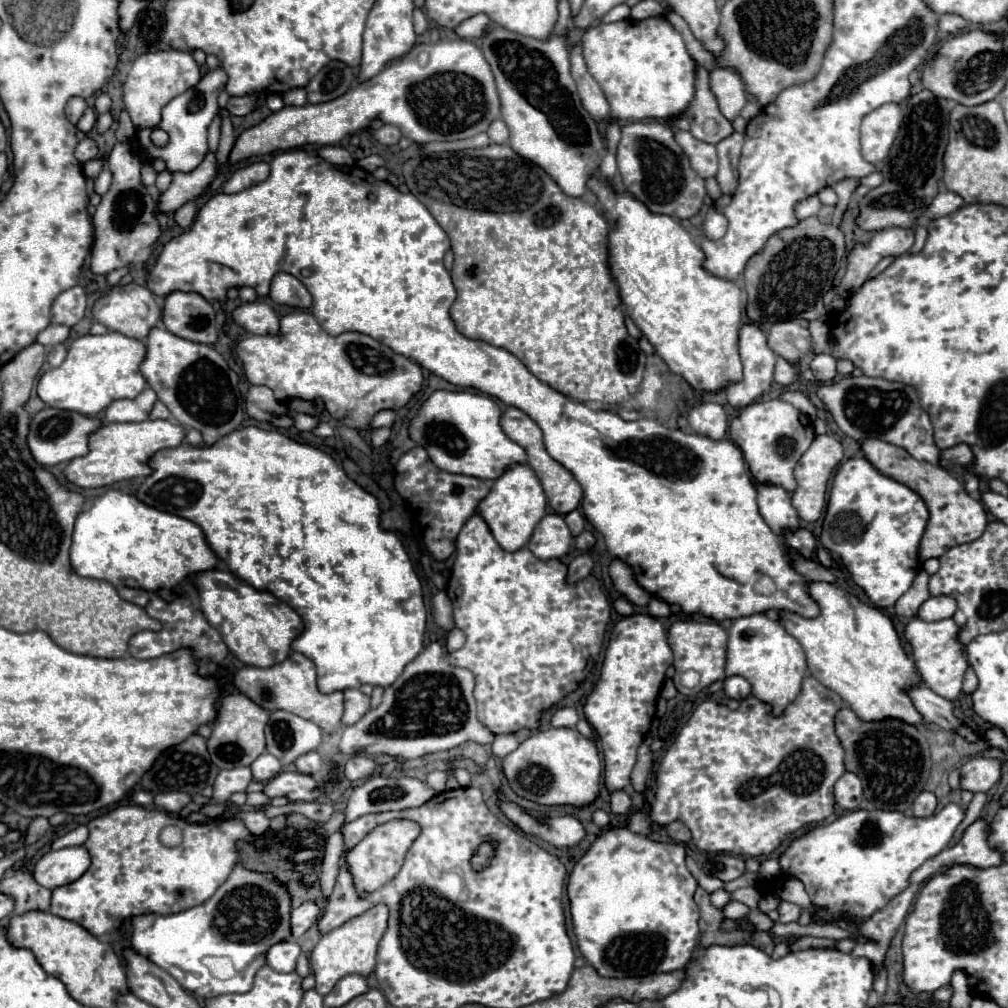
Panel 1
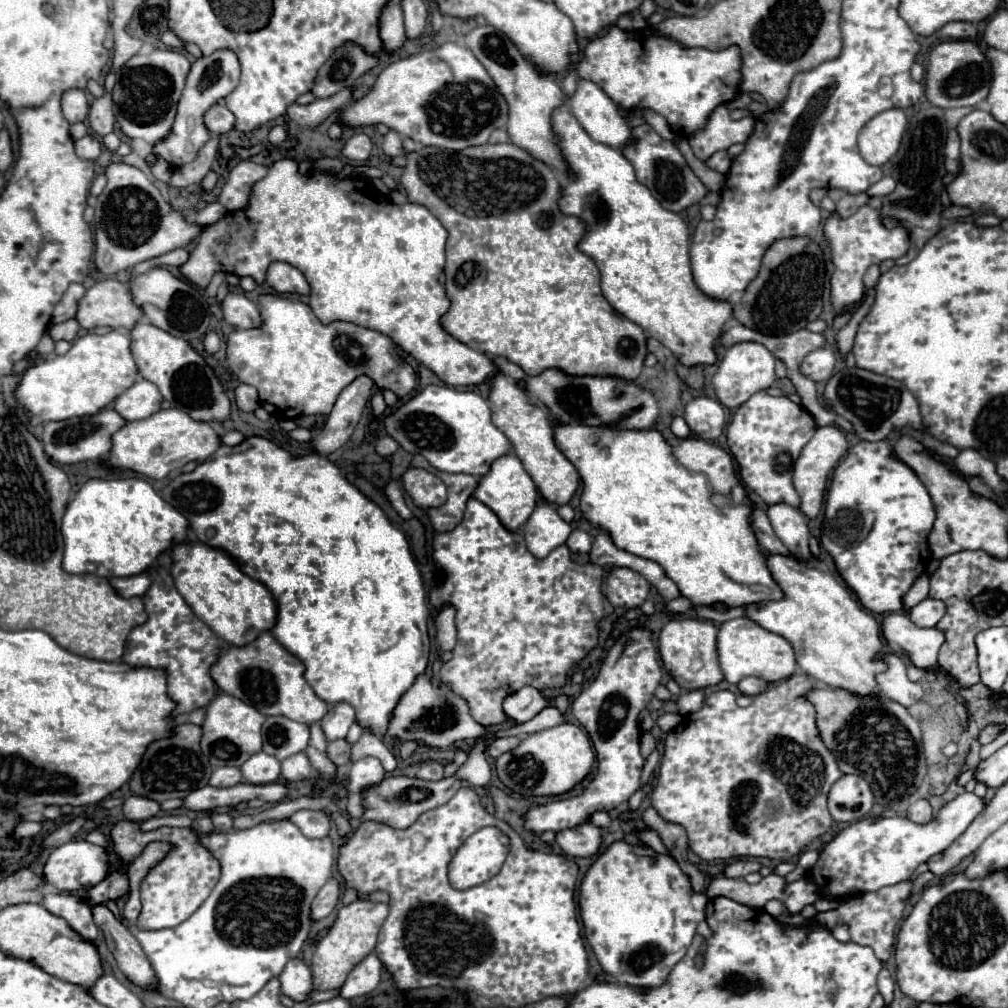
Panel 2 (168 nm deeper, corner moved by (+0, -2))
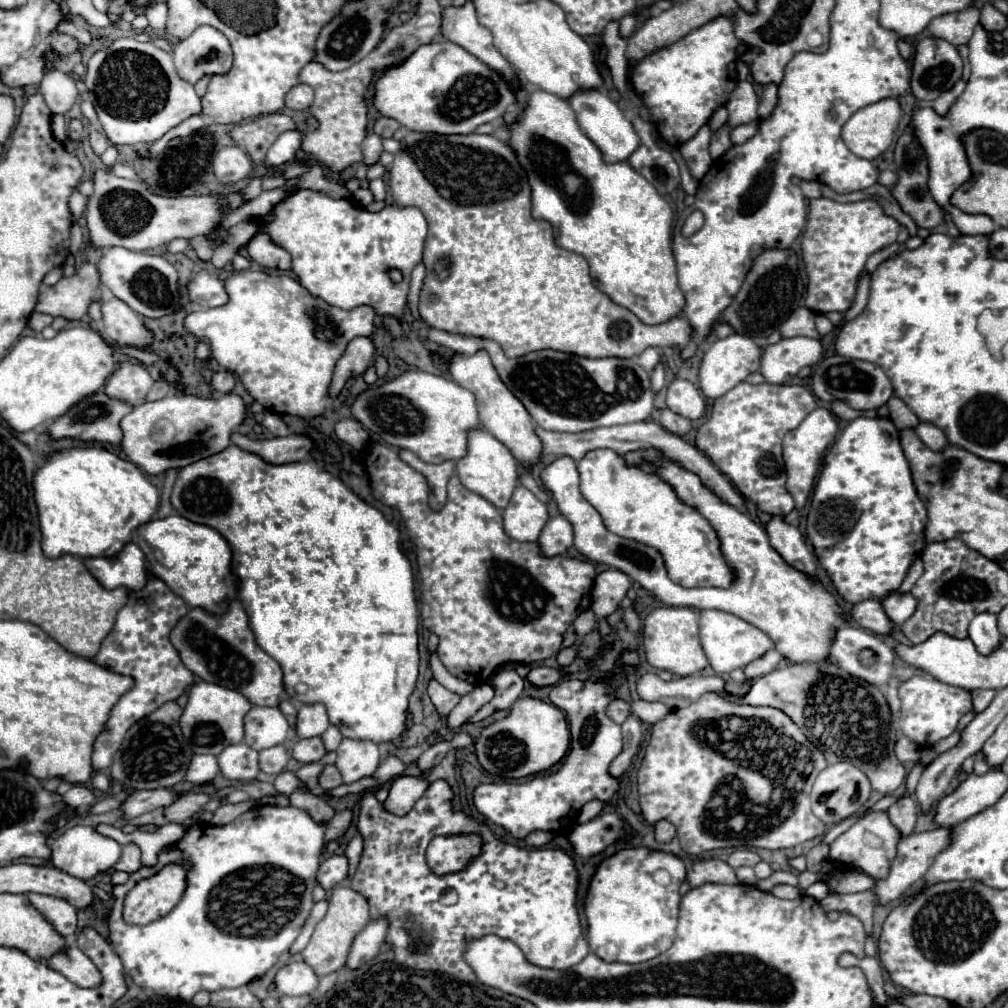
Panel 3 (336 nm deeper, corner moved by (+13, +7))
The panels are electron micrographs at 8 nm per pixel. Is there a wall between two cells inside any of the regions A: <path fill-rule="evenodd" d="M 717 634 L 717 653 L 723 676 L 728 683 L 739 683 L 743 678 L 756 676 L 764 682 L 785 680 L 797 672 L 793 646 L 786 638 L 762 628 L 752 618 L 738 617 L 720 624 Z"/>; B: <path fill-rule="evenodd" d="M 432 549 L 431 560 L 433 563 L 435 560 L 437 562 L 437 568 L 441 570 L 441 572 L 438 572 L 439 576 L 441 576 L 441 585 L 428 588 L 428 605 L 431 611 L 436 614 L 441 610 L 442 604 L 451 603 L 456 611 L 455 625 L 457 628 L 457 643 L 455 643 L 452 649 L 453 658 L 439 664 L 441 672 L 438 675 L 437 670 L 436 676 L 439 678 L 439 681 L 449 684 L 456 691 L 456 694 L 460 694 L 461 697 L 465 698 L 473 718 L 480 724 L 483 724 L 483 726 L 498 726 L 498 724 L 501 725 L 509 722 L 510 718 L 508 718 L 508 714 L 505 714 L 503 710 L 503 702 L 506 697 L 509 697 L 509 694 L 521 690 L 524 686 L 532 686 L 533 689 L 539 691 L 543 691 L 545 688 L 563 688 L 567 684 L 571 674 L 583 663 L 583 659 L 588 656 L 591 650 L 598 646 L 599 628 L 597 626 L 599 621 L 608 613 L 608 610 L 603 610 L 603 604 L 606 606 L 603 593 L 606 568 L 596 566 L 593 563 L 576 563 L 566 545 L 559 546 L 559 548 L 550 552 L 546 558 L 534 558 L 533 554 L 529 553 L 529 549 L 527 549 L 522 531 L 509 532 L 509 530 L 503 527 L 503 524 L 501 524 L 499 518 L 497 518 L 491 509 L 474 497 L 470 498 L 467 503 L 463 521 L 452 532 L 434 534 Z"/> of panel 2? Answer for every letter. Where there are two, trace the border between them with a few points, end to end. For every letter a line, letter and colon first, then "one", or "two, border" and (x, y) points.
A: one
B: one

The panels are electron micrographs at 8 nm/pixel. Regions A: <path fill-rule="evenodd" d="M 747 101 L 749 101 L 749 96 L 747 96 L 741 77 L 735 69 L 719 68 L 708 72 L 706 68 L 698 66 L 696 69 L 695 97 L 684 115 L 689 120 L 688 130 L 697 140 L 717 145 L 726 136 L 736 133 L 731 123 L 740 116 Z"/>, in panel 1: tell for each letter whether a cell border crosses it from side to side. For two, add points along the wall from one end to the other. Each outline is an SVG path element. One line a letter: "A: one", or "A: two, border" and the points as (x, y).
A: two, border (710, 72), (708, 74), (708, 82), (718, 109), (731, 121)

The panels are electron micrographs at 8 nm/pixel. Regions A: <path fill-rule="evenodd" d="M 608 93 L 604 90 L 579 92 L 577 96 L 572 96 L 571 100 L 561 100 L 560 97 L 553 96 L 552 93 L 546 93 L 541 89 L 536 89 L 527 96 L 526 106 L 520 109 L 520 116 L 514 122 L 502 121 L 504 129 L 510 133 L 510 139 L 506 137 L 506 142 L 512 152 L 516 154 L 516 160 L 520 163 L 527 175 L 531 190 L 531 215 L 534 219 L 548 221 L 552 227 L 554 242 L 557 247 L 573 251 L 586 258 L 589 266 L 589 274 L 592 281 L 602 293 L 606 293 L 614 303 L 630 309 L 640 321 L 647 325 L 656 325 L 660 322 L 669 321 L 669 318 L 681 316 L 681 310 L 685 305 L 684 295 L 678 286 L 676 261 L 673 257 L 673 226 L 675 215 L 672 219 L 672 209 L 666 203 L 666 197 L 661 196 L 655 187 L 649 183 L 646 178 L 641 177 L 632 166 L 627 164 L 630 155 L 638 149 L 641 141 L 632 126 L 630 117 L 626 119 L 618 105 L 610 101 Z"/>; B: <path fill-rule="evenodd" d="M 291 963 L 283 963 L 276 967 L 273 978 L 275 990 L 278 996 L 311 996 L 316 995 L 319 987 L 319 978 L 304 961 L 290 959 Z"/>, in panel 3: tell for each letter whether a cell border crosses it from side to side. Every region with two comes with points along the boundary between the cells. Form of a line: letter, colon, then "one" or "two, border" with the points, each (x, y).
A: two, border (569, 101), (577, 124), (599, 150), (601, 157), (606, 162), (626, 162)
B: one

